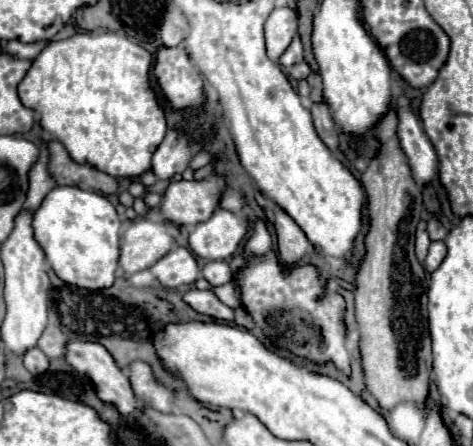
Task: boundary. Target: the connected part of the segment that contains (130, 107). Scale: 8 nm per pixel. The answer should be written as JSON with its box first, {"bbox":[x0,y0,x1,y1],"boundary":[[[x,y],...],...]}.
{"bbox":[19,31,167,179],"boundary":[[[109,31],[75,33],[61,41],[49,41],[41,49],[19,83],[19,97],[25,107],[39,113],[41,127],[65,145],[73,161],[89,163],[111,177],[135,179],[151,169],[151,155],[167,131],[165,113],[149,87],[151,65],[153,55],[127,37]]]}

